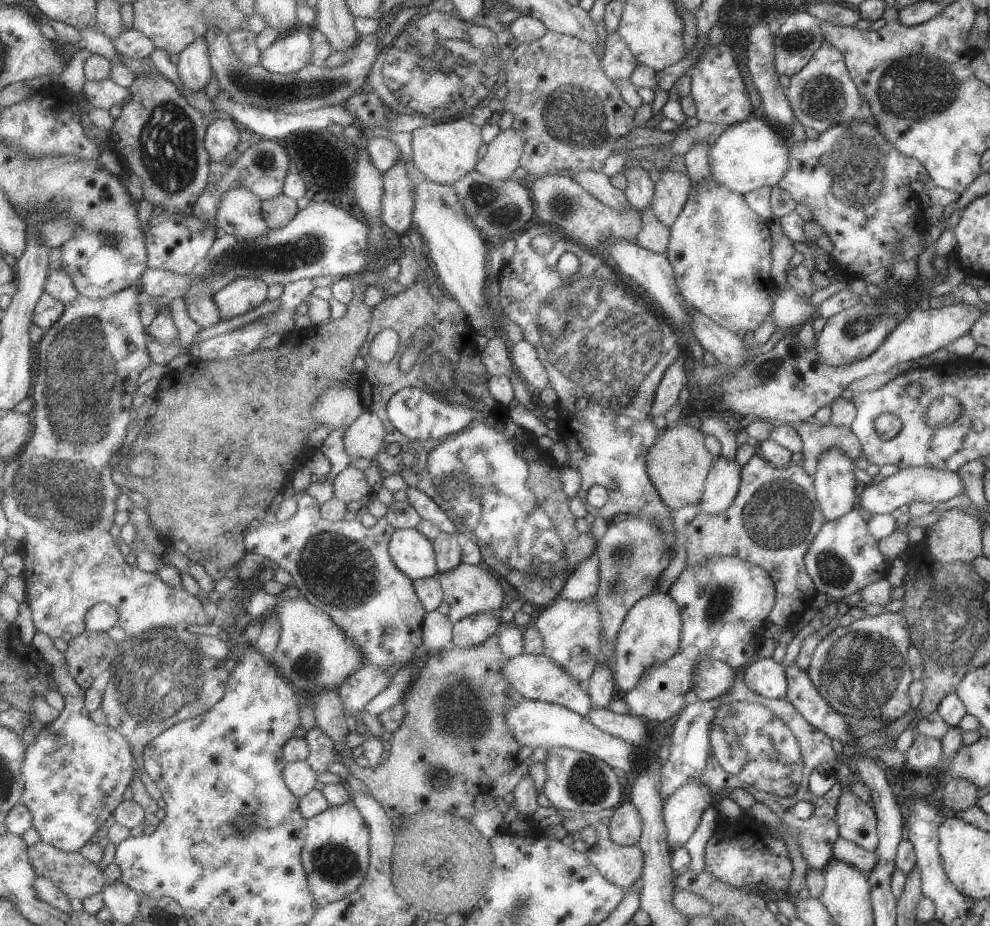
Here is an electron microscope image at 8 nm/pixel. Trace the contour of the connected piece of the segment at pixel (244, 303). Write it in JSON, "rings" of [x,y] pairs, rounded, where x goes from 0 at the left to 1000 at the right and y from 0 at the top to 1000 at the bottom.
{"rings":[[[242,300],[218,317],[226,346],[236,343],[265,330],[271,324],[273,308],[263,300]]]}

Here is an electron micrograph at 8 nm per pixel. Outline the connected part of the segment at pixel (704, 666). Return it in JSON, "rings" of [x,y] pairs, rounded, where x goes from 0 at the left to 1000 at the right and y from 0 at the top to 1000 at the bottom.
{"rings":[[[711,713],[703,719],[698,745],[708,758],[713,758],[737,747],[743,734],[743,722],[727,713]]]}

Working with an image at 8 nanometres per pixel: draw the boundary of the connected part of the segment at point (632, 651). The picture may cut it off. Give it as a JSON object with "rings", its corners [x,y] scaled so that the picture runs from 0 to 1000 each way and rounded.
{"rings":[[[661,639],[647,646],[640,656],[634,660],[630,668],[628,680],[622,694],[622,715],[618,718],[621,737],[624,745],[636,747],[646,739],[648,728],[661,719],[677,713],[687,702],[689,687],[689,666],[687,656],[674,640]]]}

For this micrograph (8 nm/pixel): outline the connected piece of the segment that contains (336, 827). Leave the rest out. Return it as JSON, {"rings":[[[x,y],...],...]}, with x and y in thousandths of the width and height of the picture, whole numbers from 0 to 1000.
{"rings":[[[356,864],[347,870],[334,870],[333,875],[312,884],[311,894],[306,927],[322,978],[337,976],[362,963],[373,945],[376,927],[377,898],[368,878]]]}

